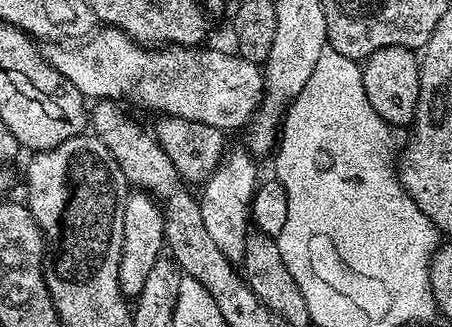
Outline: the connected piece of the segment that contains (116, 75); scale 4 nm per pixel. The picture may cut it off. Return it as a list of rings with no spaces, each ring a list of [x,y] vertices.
[[[109,26],[81,42],[77,51],[72,47],[75,46],[45,46],[44,57],[66,81],[70,81],[70,85],[83,93],[85,100],[133,99],[144,107],[160,111],[156,113],[205,123],[225,133],[231,132],[231,127],[243,128],[247,124],[261,106],[266,91],[264,73],[257,64],[224,51],[186,47],[153,49],[141,46],[124,31]]]

